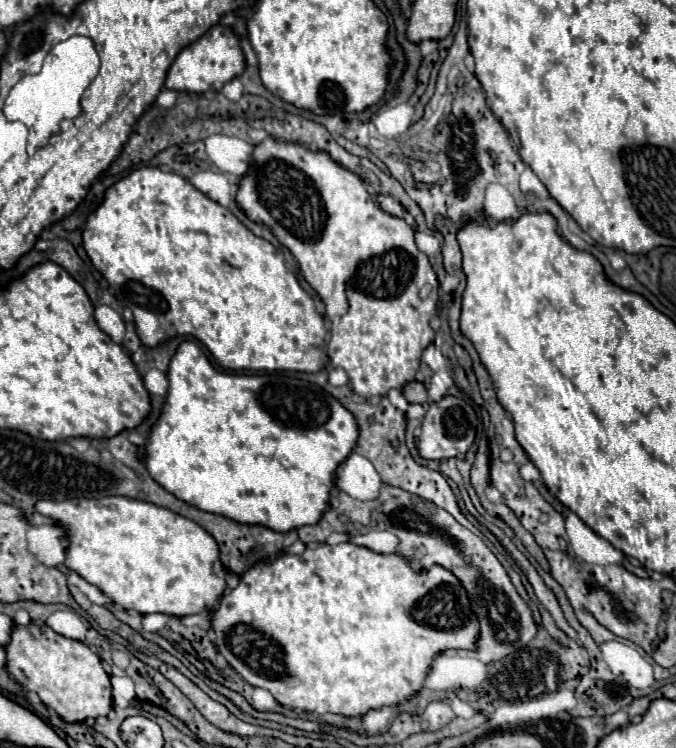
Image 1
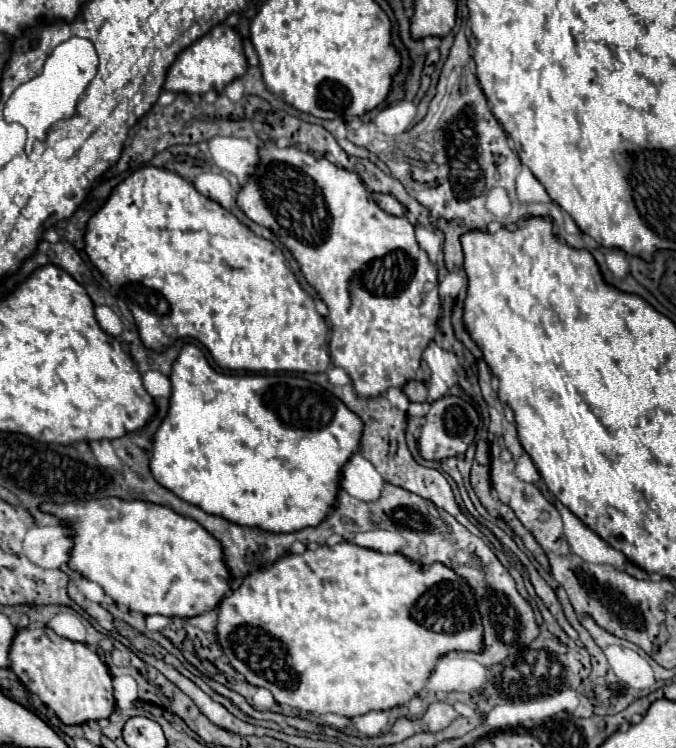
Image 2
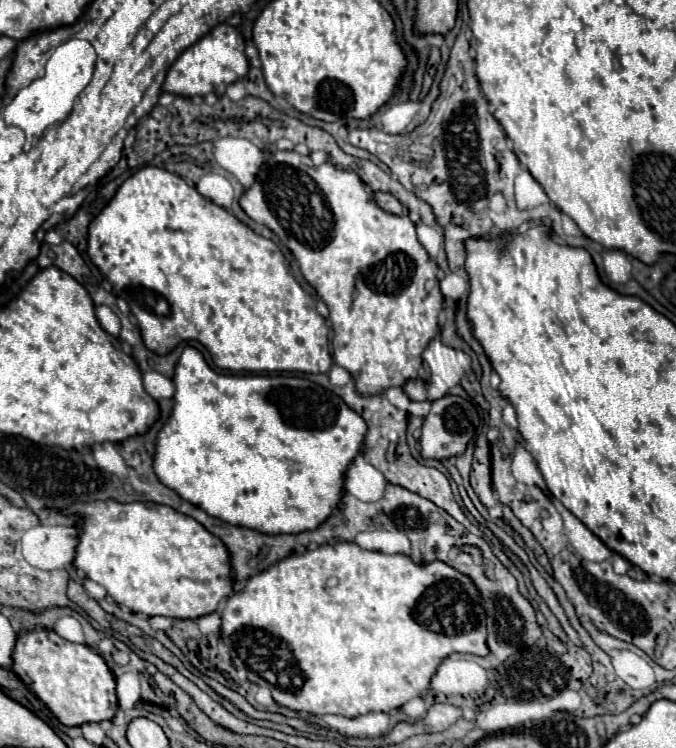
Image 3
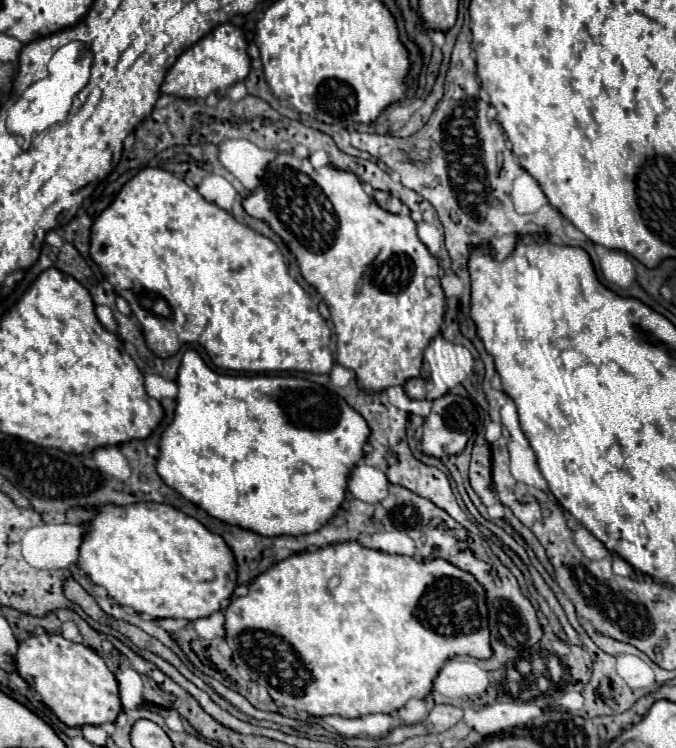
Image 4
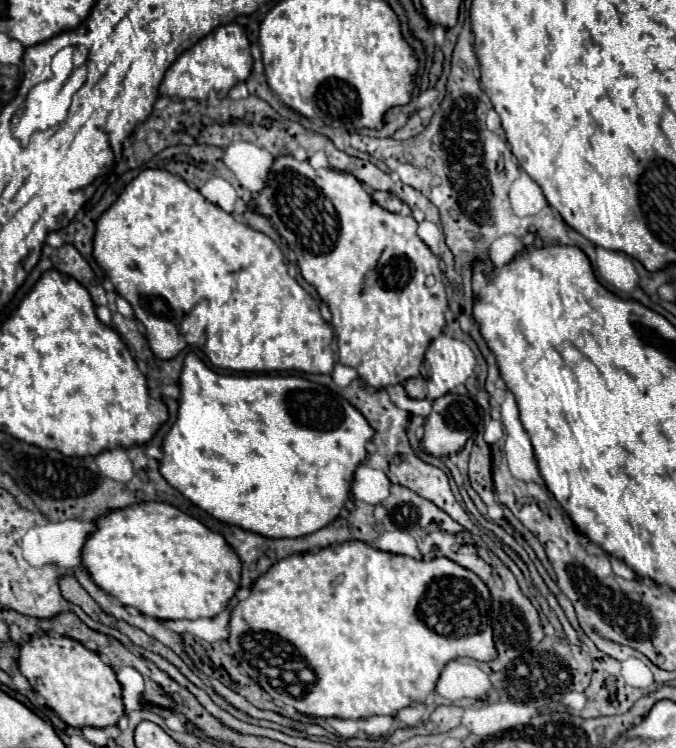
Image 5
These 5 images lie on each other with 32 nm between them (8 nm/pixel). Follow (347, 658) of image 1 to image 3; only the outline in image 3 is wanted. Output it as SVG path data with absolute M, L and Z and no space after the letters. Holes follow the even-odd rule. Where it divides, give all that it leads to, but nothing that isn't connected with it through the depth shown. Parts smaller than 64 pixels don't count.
M336 542L318 546L316 550L306 550L302 554L292 554L280 564L274 564L272 568L252 576L244 590L240 594L232 594L222 610L222 640L230 648L230 656L236 668L248 670L248 680L264 686L270 690L274 702L278 706L290 708L290 710L306 710L316 716L324 714L338 714L344 718L356 718L368 712L392 712L400 706L404 706L410 698L422 696L430 688L430 680L436 674L438 666L454 652L462 654L474 654L474 656L488 656L488 632L486 632L486 614L480 600L480 590L472 582L470 576L458 572L450 564L442 560L434 560L428 564L416 564L410 556L404 554L384 554L376 550L364 550L356 542ZM330 578L338 578L338 588L334 594L326 588Z

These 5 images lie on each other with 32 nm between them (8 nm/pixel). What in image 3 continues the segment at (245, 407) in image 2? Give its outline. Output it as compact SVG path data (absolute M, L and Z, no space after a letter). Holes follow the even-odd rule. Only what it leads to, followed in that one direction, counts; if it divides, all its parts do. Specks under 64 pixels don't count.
M184 348L180 362L176 366L176 374L174 374L174 386L176 386L176 394L174 394L174 410L172 410L172 418L164 424L164 428L158 434L158 444L156 444L156 454L154 454L154 472L158 476L158 480L162 484L166 484L168 488L172 488L174 492L178 492L184 500L204 508L204 512L208 512L214 518L220 518L228 524L236 524L236 526L244 526L244 528L252 528L258 530L262 534L274 536L274 534L300 534L300 532L308 532L308 530L316 530L340 504L342 494L344 494L344 476L348 466L354 462L354 458L360 454L362 444L364 444L364 436L368 432L368 426L364 424L364 418L360 414L356 414L352 408L348 408L344 404L344 400L340 400L340 396L336 396L334 392L306 380L306 378L294 378L294 376L234 376L234 374L218 374L214 372L202 358L202 354L196 348Z

